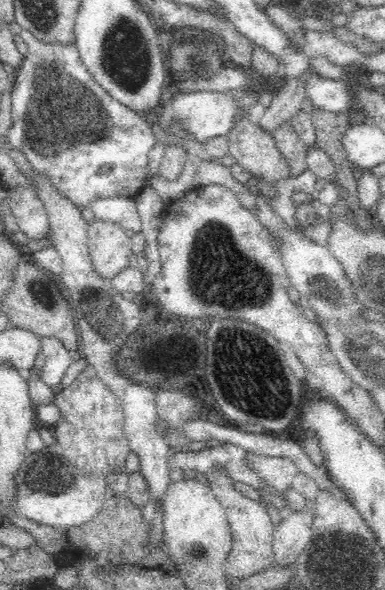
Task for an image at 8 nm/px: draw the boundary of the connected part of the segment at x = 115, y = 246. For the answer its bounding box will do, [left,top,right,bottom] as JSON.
[88,218,131,281]

